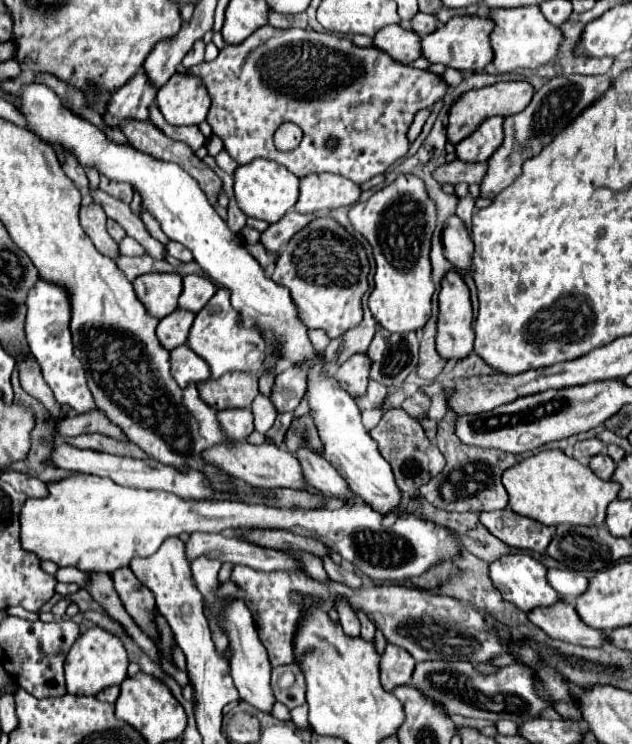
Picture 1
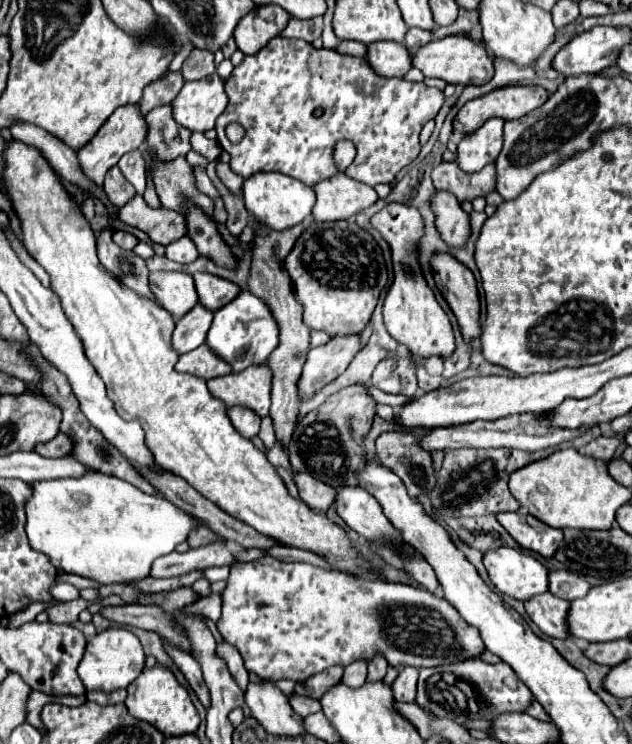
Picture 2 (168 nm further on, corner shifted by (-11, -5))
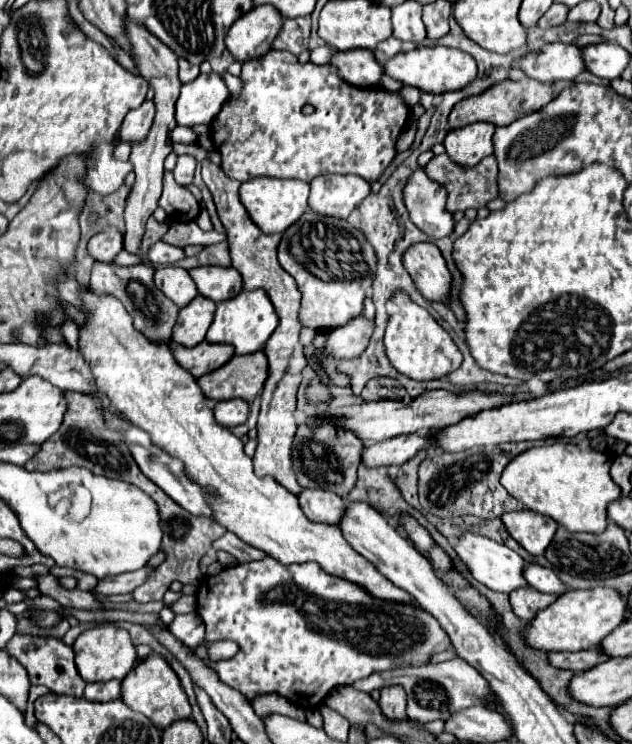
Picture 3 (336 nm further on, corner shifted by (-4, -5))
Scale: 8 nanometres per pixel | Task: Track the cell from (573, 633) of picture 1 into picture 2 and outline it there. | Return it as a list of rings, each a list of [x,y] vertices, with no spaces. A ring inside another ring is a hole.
[[[544,593],[536,595],[536,599],[528,599],[524,603],[528,617],[548,635],[556,639],[568,639],[568,627],[566,627],[566,615],[568,615],[568,601]]]

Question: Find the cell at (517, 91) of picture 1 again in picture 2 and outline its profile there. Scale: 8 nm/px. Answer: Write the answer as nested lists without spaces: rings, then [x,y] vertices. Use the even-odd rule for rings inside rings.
[[[514,85],[496,89],[488,95],[468,101],[454,117],[454,129],[460,133],[476,131],[486,119],[500,117],[504,121],[518,119],[548,101],[548,91],[536,85]]]

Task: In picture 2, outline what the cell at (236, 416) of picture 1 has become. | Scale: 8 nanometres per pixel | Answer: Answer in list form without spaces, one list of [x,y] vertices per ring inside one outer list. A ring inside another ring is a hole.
[[[232,407],[232,409],[228,409],[228,417],[230,417],[234,429],[240,435],[244,435],[246,439],[258,435],[258,431],[260,431],[260,417],[252,409],[248,409],[248,407]]]

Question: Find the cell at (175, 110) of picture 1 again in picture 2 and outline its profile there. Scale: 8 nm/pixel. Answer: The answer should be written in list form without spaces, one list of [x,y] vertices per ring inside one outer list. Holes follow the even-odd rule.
[[[212,73],[200,81],[184,83],[178,97],[172,101],[174,119],[190,131],[214,129],[218,115],[228,105],[224,81]]]

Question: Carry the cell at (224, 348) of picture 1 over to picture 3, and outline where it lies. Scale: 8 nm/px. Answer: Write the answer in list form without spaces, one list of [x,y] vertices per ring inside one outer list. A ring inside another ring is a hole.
[[[263,289],[255,291],[241,291],[237,297],[217,303],[215,319],[207,331],[207,341],[209,343],[229,343],[235,347],[235,355],[249,355],[255,351],[261,351],[265,347],[265,341],[271,337],[275,331],[279,319],[277,313]]]

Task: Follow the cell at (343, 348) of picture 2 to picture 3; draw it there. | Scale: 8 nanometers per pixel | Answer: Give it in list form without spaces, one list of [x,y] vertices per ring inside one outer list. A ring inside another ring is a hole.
[[[361,315],[357,321],[347,323],[345,327],[337,327],[329,335],[325,351],[329,351],[337,359],[339,357],[353,359],[367,349],[371,333],[373,333],[373,323]]]

